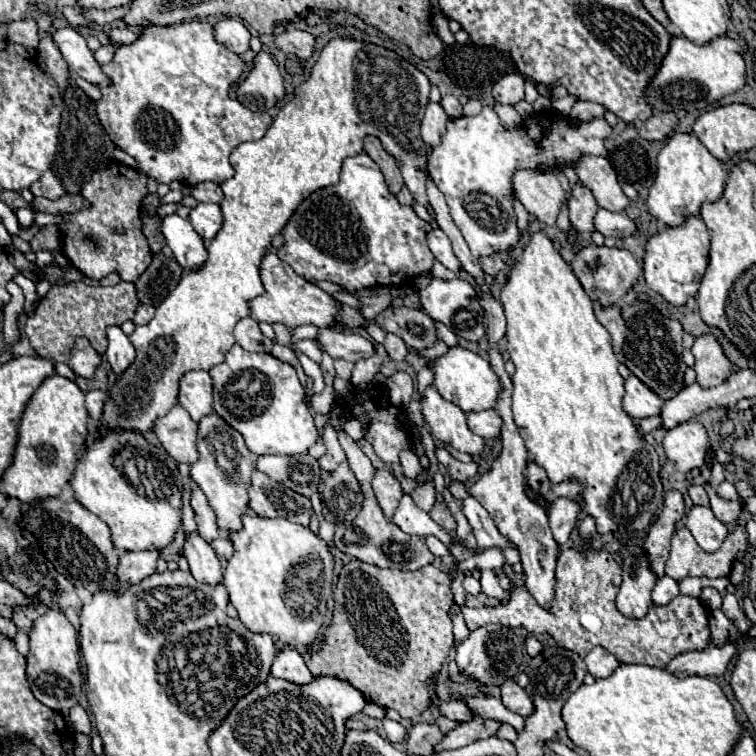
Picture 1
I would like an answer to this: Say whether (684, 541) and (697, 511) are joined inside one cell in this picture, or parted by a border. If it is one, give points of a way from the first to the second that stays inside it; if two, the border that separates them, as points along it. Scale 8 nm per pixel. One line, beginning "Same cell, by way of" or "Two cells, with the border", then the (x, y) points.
Two cells, with the border (683, 525), (690, 530), (692, 536), (696, 539), (698, 550), (709, 553), (717, 552), (722, 547), (731, 529)

